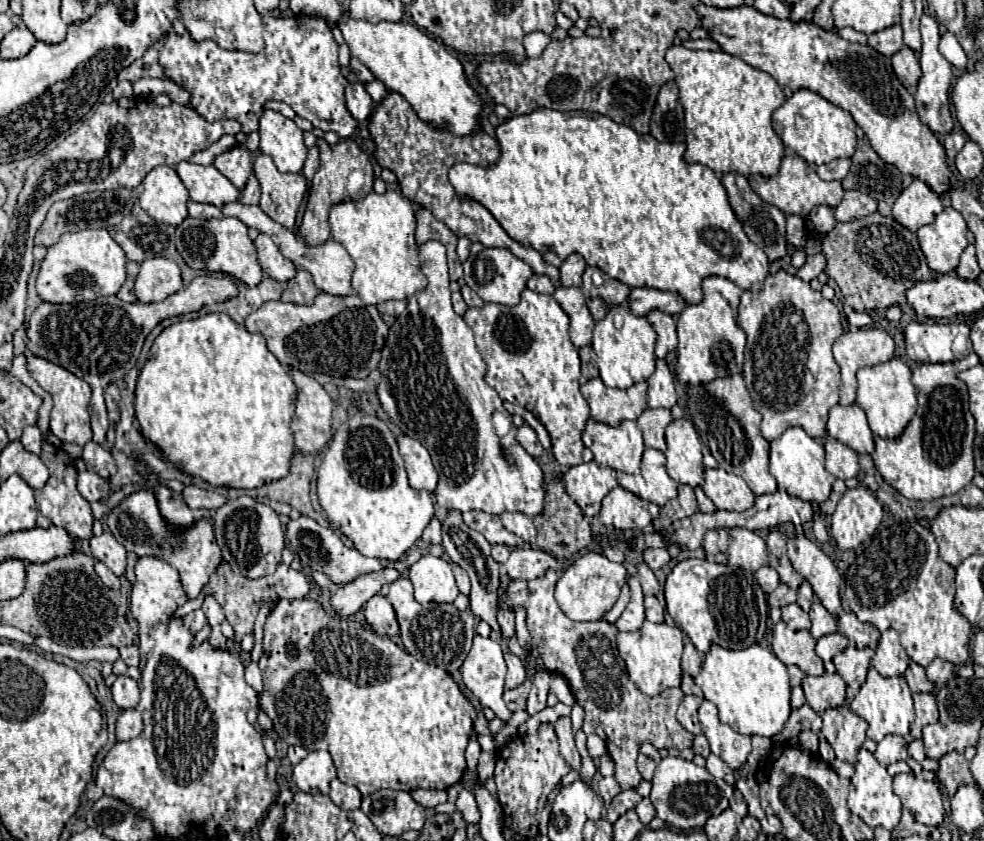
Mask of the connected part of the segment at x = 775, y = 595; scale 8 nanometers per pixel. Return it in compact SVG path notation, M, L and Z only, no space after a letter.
M781 583L781 585L767 597L767 603L769 603L771 607L785 607L785 605L789 605L789 603L795 603L795 591Z

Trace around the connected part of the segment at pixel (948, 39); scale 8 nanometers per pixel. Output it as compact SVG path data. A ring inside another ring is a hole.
M949 31L941 35L939 51L941 51L941 55L943 55L951 65L955 65L955 67L959 67L959 69L965 69L965 67L967 67L967 55L965 55L965 51L961 49L959 41L957 41Z

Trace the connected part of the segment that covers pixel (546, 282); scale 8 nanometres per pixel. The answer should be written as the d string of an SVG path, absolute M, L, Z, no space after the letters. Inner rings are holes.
M535 273L531 279L529 279L527 287L529 287L531 291L537 291L537 293L545 293L545 295L551 295L551 293L555 291L555 285L551 283L551 279L549 279L547 275L537 275L537 273Z

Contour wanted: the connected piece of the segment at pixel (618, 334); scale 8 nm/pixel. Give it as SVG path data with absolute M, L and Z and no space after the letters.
M627 303L611 307L603 321L597 321L593 331L593 351L597 353L597 367L601 381L607 387L629 389L631 385L645 381L655 371L655 331L645 317L637 317L629 311Z

